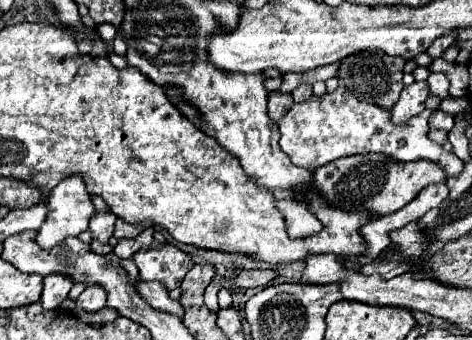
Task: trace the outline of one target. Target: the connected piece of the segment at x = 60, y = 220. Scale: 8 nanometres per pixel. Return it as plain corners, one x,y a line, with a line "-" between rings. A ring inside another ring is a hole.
70,176
48,194
48,218
38,230
38,244
44,250
62,244
70,236
78,236
88,230
88,222
94,216
94,204
82,178

